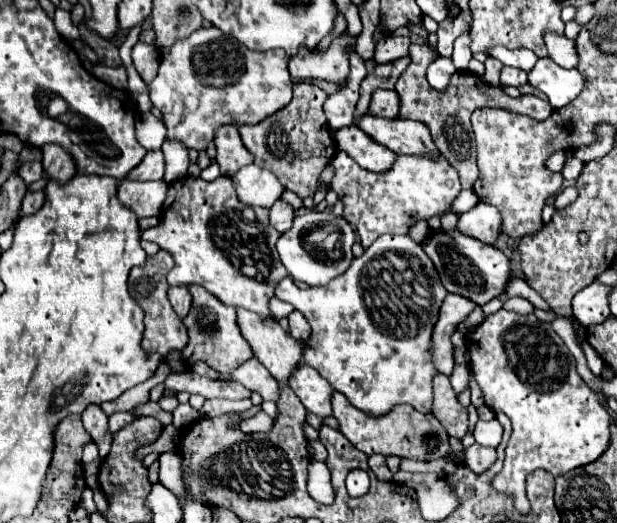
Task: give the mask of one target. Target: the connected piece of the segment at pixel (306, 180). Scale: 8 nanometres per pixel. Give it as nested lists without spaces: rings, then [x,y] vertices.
[[[298,82],[294,84],[294,98],[286,108],[256,126],[240,126],[242,142],[254,154],[254,164],[274,172],[282,186],[300,198],[314,196],[318,176],[336,152],[334,138],[330,136],[330,128],[322,112],[326,98],[328,96],[316,84]]]

